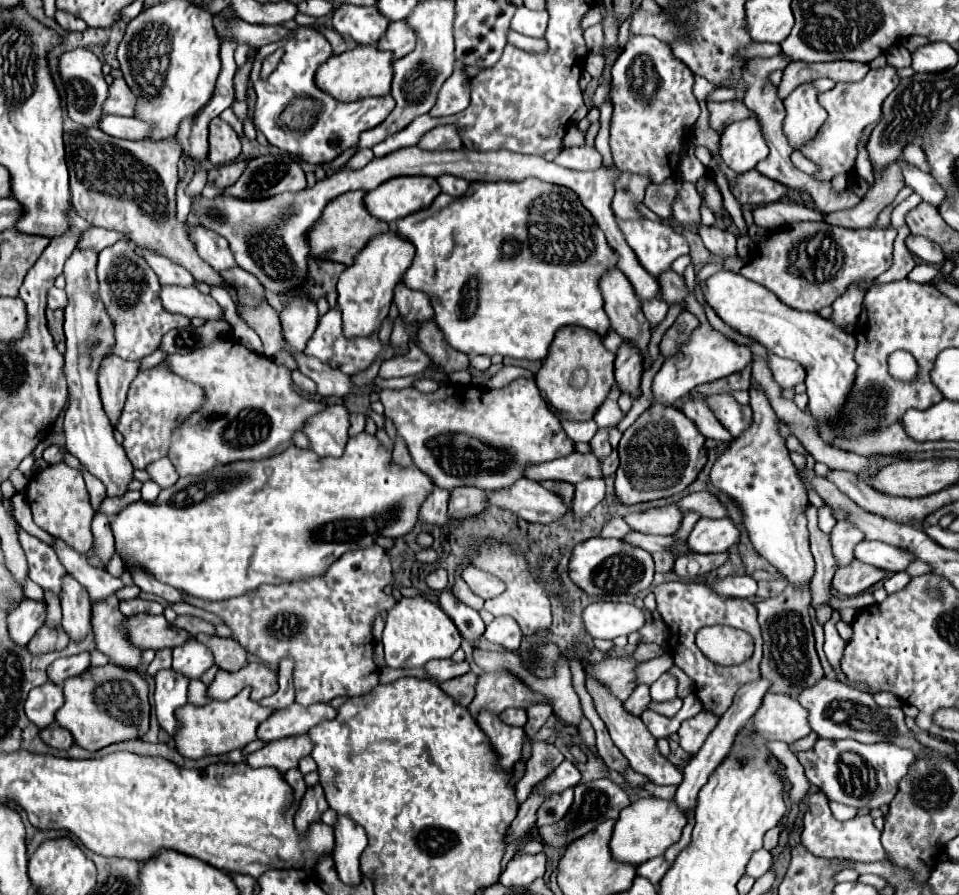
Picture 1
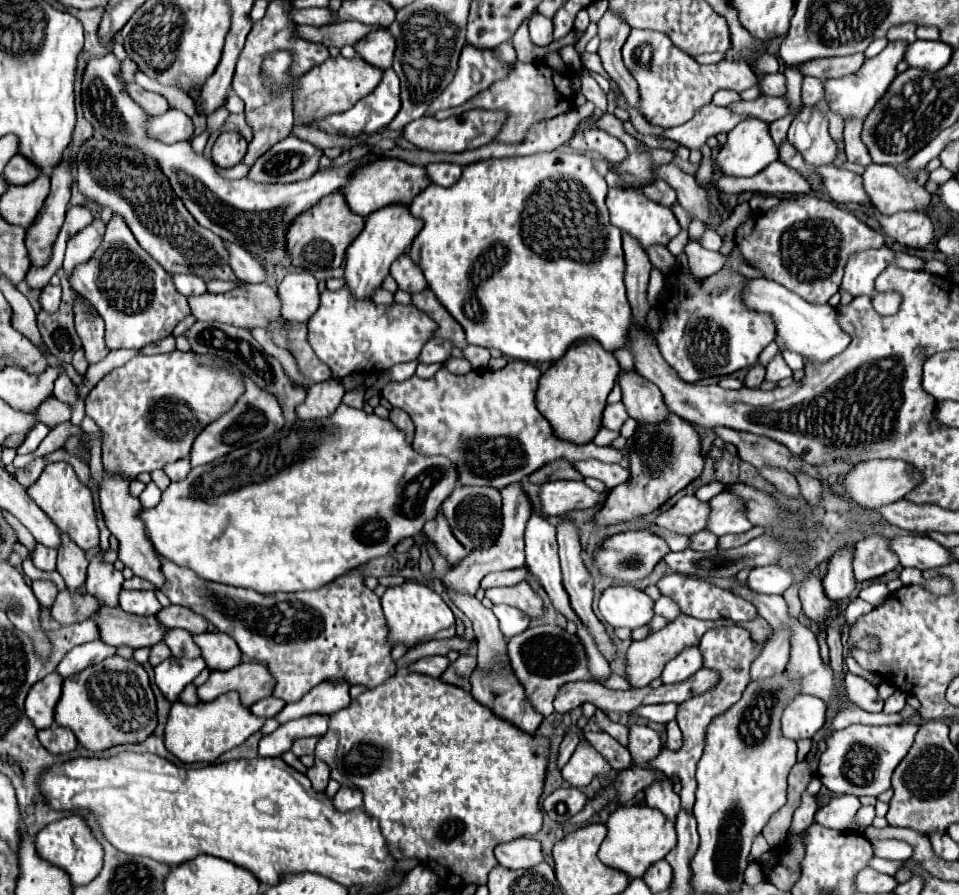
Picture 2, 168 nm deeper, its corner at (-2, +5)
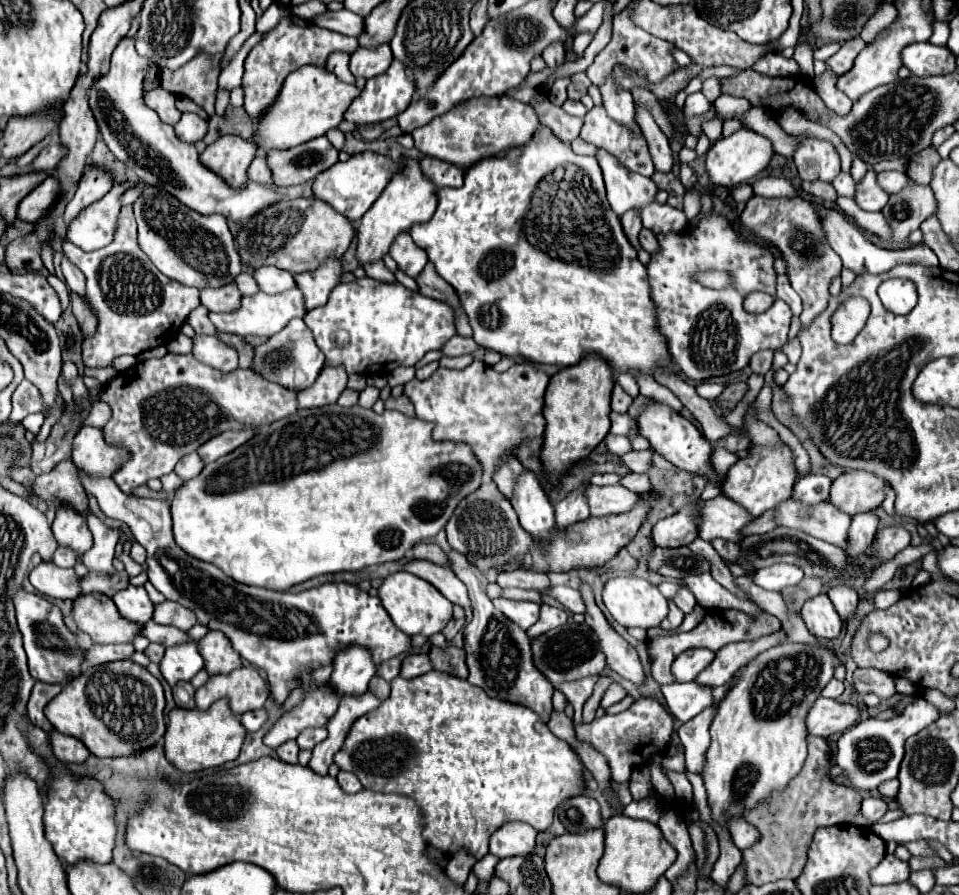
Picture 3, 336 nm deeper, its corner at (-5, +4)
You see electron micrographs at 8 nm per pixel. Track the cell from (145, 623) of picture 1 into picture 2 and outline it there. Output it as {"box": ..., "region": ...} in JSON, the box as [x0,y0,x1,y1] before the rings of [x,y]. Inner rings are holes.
{"box":[95,607,167,649],"region":[[[121,607],[99,609],[95,621],[99,625],[101,639],[113,647],[121,645],[127,645],[131,649],[153,647],[159,641],[163,641],[167,633],[167,629],[159,625],[155,615],[139,617],[123,611]]]}

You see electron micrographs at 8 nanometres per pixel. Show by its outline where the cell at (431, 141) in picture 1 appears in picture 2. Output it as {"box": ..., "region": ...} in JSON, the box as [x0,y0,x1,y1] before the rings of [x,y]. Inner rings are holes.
{"box":[403,111,503,153],"region":[[[467,111],[461,113],[457,117],[449,117],[443,121],[437,121],[433,117],[421,117],[411,121],[405,129],[403,129],[403,137],[407,141],[411,141],[415,147],[419,149],[427,149],[427,151],[447,151],[447,153],[461,153],[461,151],[469,151],[469,149],[477,149],[485,143],[491,143],[491,137],[495,137],[495,133],[499,133],[499,121],[503,121],[503,117],[499,117],[499,113],[487,113],[487,111]]]}

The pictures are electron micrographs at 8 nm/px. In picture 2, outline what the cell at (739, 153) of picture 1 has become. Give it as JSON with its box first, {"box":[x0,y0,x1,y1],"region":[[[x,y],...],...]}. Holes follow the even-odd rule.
{"box":[717,117,777,177],"region":[[[755,117],[737,123],[717,153],[721,171],[733,177],[753,177],[773,161],[777,161],[777,145],[769,135],[769,125]]]}

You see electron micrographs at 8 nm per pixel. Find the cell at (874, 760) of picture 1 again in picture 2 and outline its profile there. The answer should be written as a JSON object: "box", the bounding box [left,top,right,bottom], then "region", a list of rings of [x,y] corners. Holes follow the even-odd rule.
{"box":[817,723,917,797],"region":[[[901,723],[901,725],[883,725],[883,727],[869,727],[869,725],[849,725],[847,729],[835,731],[827,737],[827,749],[819,757],[817,777],[821,783],[837,793],[851,793],[855,797],[863,795],[881,795],[891,787],[891,775],[901,759],[913,745],[917,733],[915,723]]]}

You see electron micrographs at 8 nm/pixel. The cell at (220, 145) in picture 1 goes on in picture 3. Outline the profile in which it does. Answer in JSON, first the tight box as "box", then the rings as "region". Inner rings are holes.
{"box":[200,138,256,188],"region":[[[218,138],[218,142],[210,144],[202,154],[200,162],[222,176],[232,188],[246,186],[248,182],[248,166],[256,156],[256,144],[242,138]]]}

